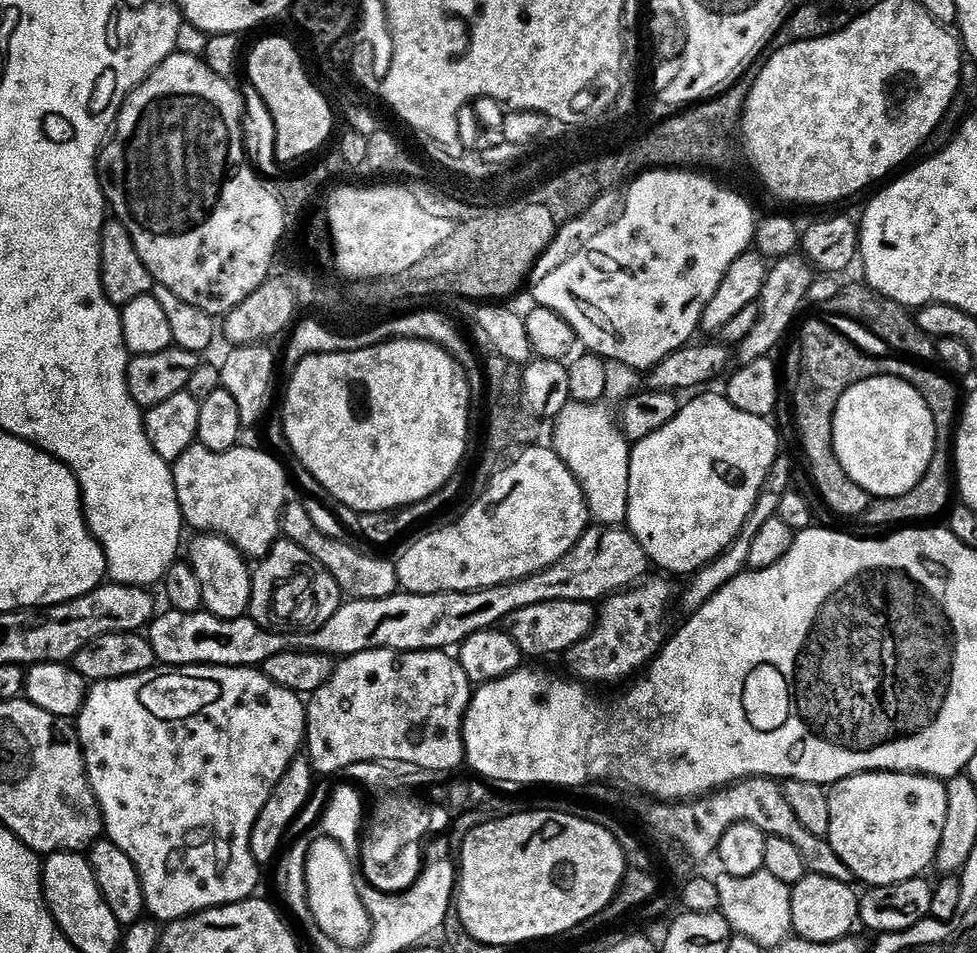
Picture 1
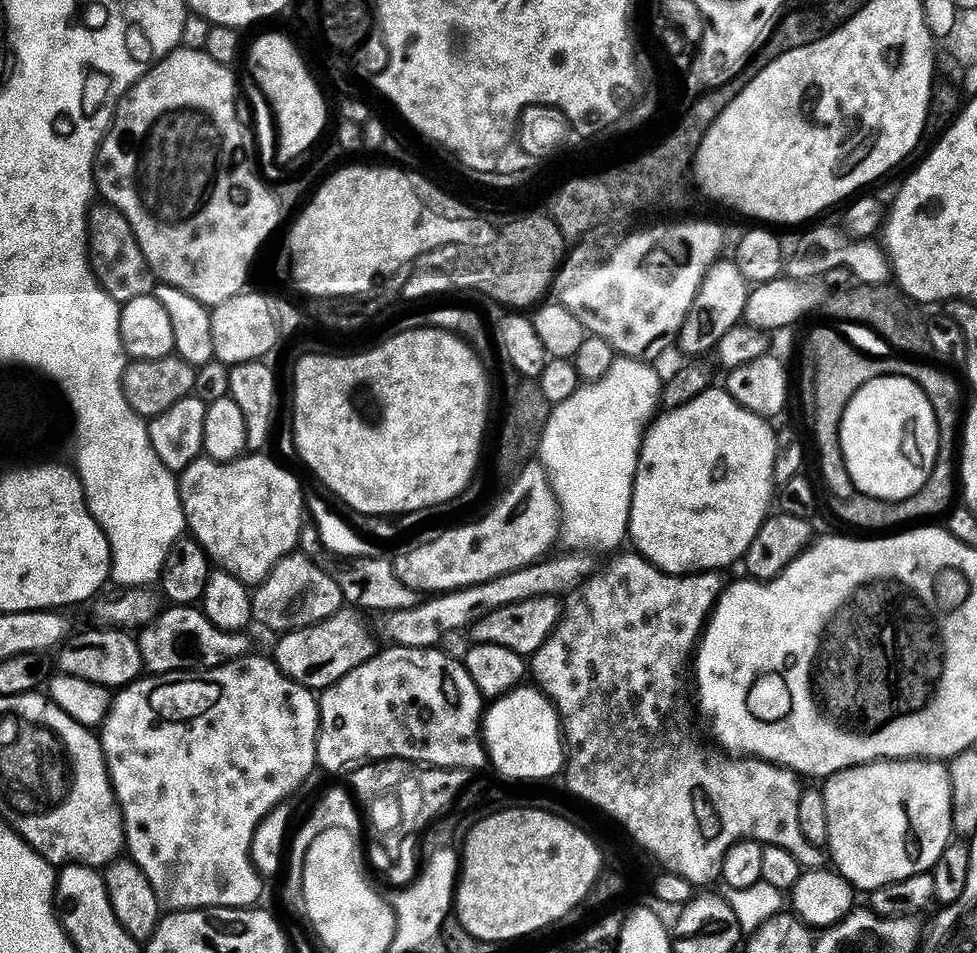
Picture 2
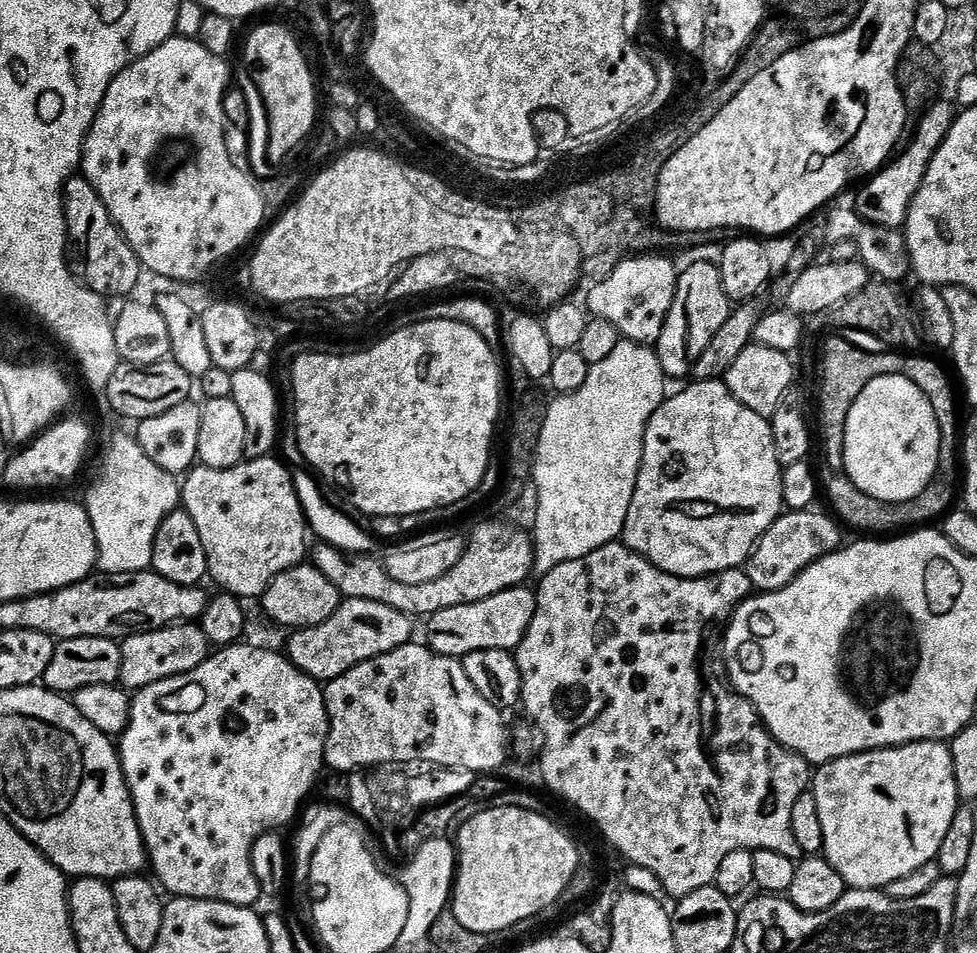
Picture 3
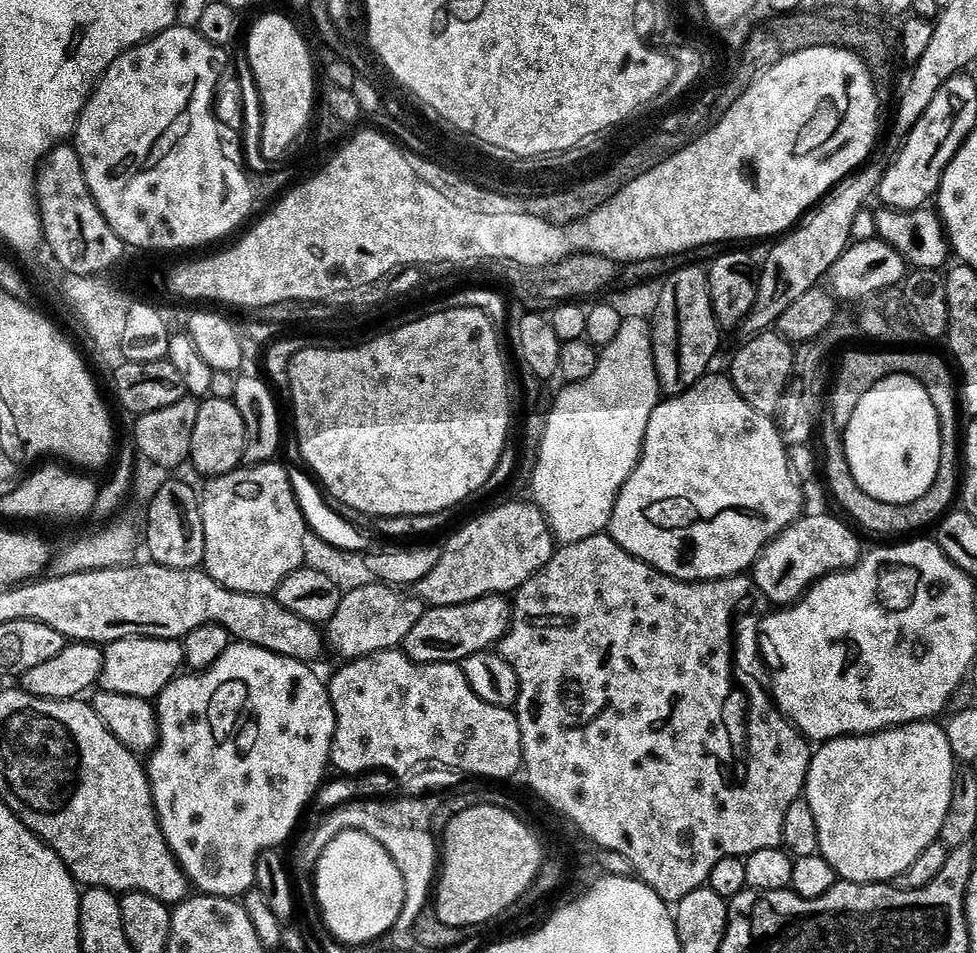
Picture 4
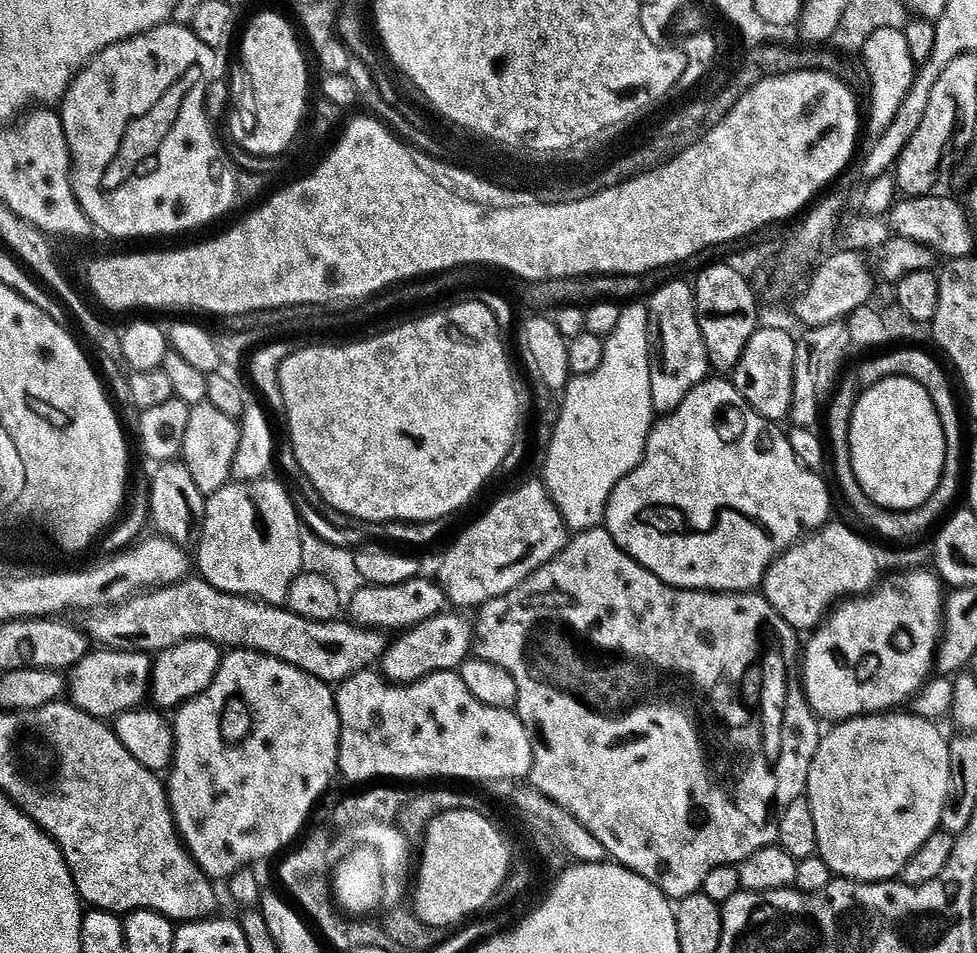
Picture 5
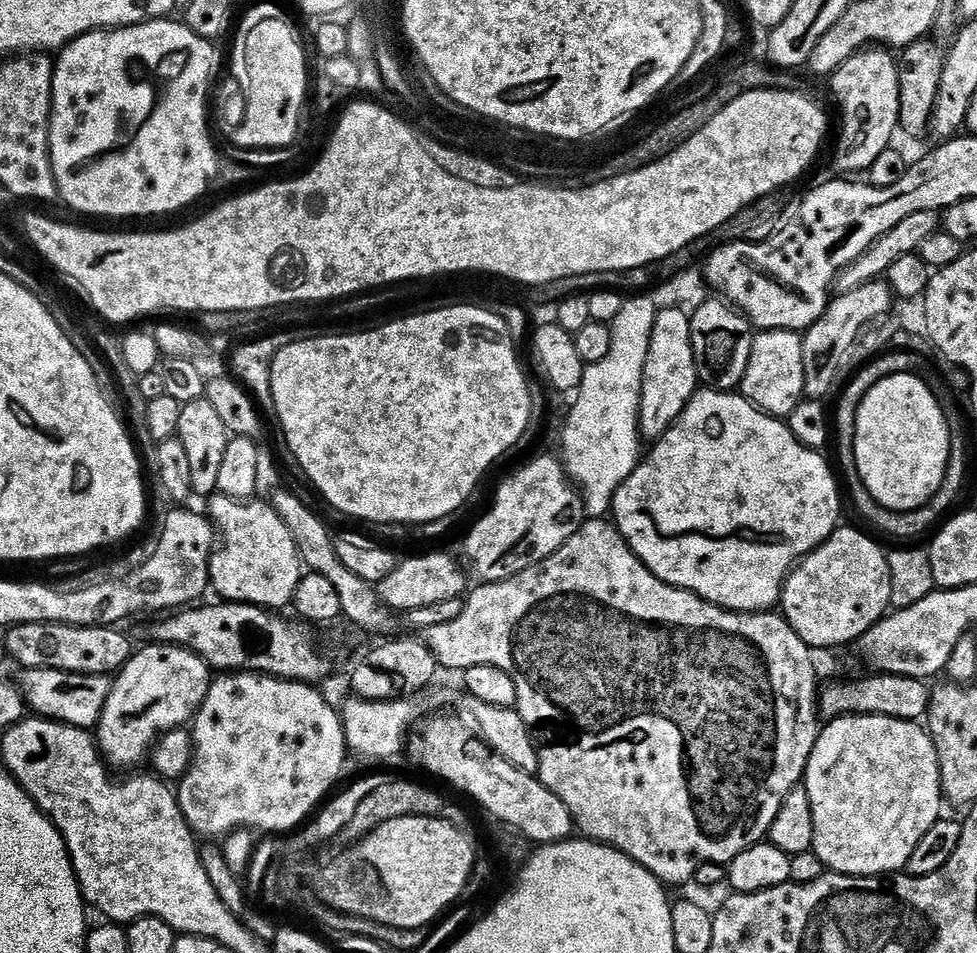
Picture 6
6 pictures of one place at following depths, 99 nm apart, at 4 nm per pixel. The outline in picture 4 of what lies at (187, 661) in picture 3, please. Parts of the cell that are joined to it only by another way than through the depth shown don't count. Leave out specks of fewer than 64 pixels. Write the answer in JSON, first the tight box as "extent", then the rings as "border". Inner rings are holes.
{"extent":[99,638,185,701],"border":[[[126,638],[103,645],[104,661],[99,687],[111,696],[129,696],[155,701],[156,697],[181,675],[185,667],[184,645],[179,640],[154,638]],[[181,667],[181,668],[180,668]]]}

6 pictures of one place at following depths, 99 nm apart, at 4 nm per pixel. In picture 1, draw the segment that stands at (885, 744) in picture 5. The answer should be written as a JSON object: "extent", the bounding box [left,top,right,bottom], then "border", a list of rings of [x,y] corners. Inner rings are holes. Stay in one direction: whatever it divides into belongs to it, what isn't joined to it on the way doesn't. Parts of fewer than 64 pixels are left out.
{"extent":[826,772,948,888],"border":[[[863,772],[831,785],[828,797],[831,824],[826,838],[838,858],[850,866],[853,877],[864,886],[877,888],[915,880],[935,865],[948,813],[945,781],[935,776],[918,776],[915,772]]]}

